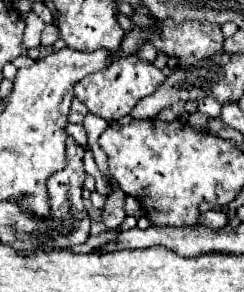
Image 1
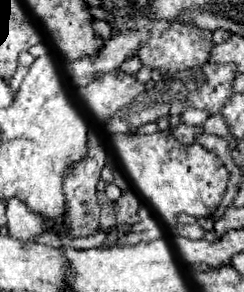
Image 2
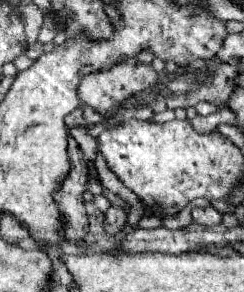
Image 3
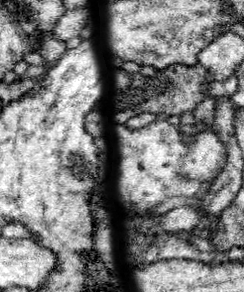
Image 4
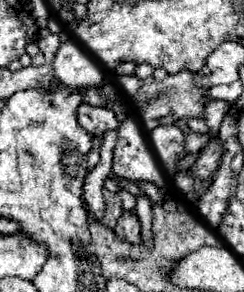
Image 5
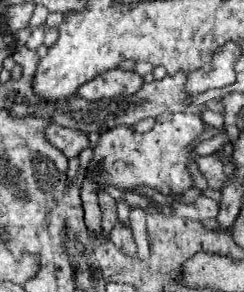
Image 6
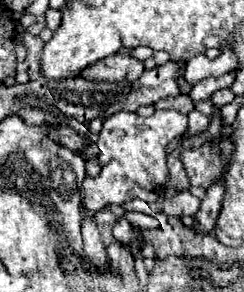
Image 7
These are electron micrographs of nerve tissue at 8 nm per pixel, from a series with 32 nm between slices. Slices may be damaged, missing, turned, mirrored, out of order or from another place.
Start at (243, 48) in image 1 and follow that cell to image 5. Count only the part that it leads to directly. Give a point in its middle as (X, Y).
(223, 64)

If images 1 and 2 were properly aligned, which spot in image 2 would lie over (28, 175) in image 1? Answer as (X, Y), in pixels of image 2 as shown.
(41, 166)

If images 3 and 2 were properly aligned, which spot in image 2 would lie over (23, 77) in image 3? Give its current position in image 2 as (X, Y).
(41, 65)

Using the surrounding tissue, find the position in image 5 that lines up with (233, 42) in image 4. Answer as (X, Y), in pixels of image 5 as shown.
(234, 49)

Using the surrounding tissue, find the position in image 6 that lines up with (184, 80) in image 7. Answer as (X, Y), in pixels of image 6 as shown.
(181, 95)

